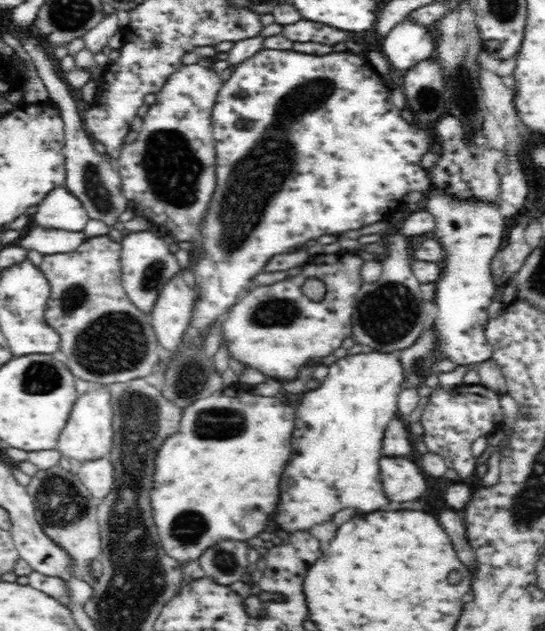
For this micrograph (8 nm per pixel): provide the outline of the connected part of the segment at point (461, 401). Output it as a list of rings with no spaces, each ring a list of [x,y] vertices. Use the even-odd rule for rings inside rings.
[[[463,383],[451,390],[436,388],[429,396],[429,402],[419,419],[421,425],[424,426],[422,437],[424,445],[428,451],[443,457],[449,468],[456,469],[464,483],[470,483],[474,475],[474,459],[476,458],[472,454],[474,439],[494,431],[502,423],[500,393],[480,384]]]

